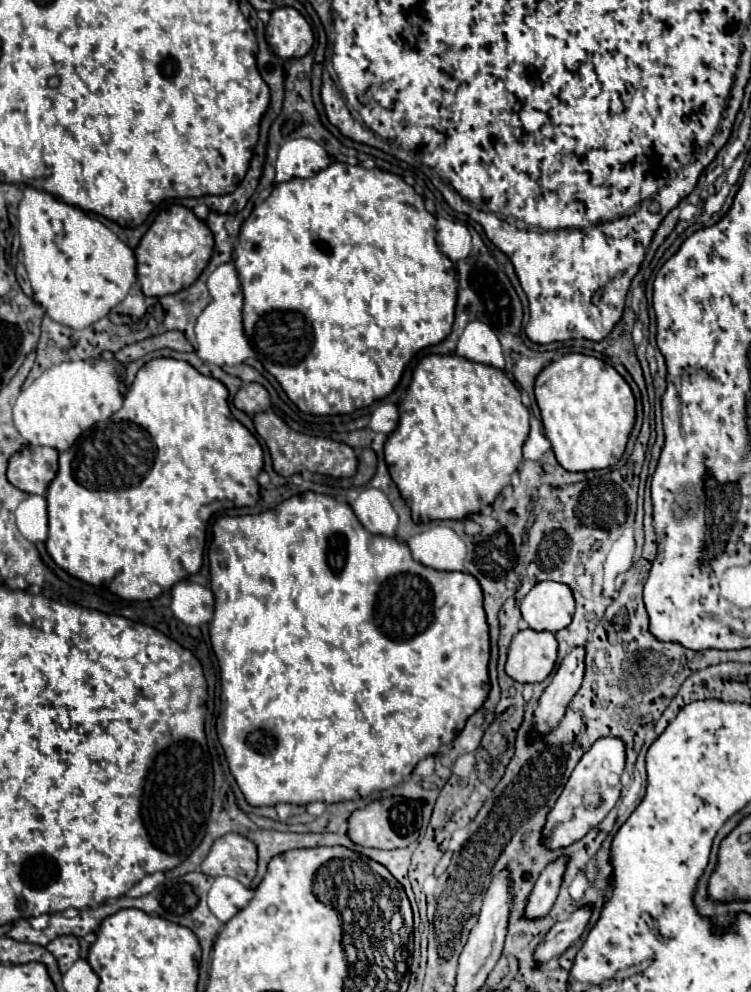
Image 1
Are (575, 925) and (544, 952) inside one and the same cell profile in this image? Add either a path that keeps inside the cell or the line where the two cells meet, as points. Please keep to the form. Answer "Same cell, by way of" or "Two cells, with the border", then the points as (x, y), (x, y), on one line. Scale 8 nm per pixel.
Same cell, by way of (562, 937)

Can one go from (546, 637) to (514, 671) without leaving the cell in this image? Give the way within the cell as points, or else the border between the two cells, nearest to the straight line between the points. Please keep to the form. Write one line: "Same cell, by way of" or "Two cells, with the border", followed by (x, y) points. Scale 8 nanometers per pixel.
Same cell, by way of (521, 673)

